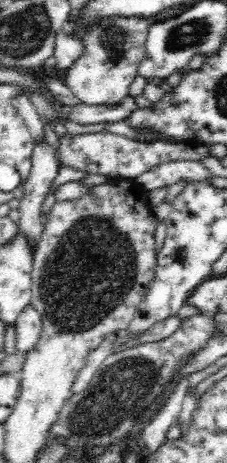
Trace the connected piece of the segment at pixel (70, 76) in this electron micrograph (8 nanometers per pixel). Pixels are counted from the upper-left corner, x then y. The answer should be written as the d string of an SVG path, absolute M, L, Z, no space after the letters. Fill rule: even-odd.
M147 17L114 18L102 22L96 30L78 38L86 46L82 55L62 77L74 98L87 105L116 107L130 97L130 84L138 75L138 65L145 57L148 29L153 21Z

